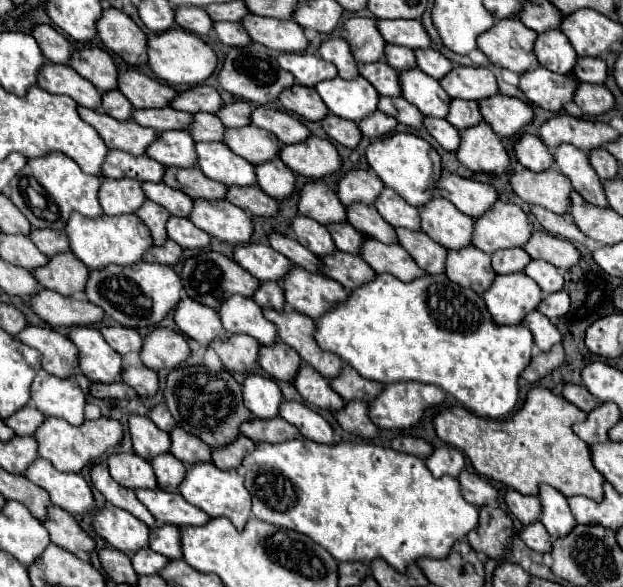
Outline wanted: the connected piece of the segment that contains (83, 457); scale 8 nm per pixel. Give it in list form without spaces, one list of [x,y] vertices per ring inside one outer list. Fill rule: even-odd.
[[[47,418],[41,424],[41,430],[35,432],[39,442],[39,456],[49,460],[61,472],[81,472],[85,466],[91,466],[99,456],[111,454],[123,442],[123,424],[113,418],[87,420],[81,426],[71,426],[61,418]]]

